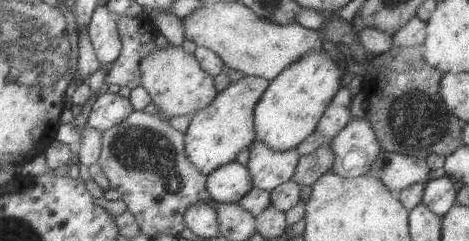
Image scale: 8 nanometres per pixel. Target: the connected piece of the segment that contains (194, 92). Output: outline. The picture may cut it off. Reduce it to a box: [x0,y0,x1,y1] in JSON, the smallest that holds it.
[141,45,217,119]

